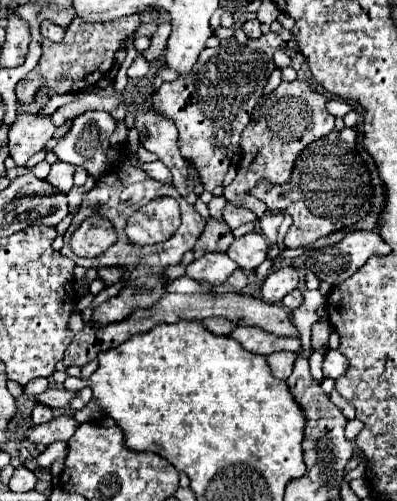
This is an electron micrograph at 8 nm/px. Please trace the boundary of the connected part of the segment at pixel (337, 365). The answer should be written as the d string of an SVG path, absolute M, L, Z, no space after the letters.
M327 350L325 352L325 362L323 362L323 374L325 378L337 378L347 370L349 362L339 350Z

